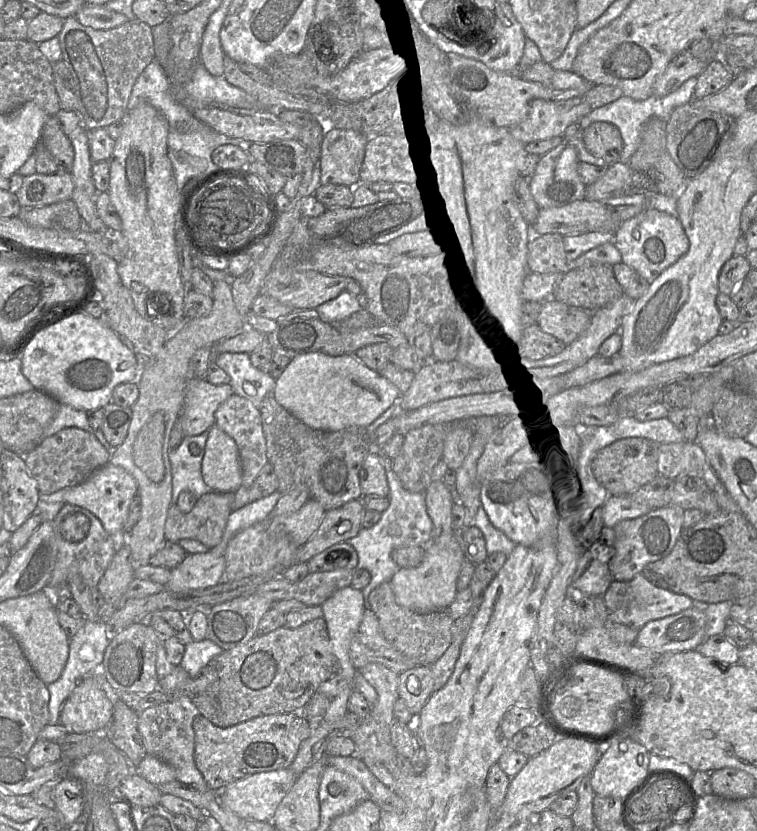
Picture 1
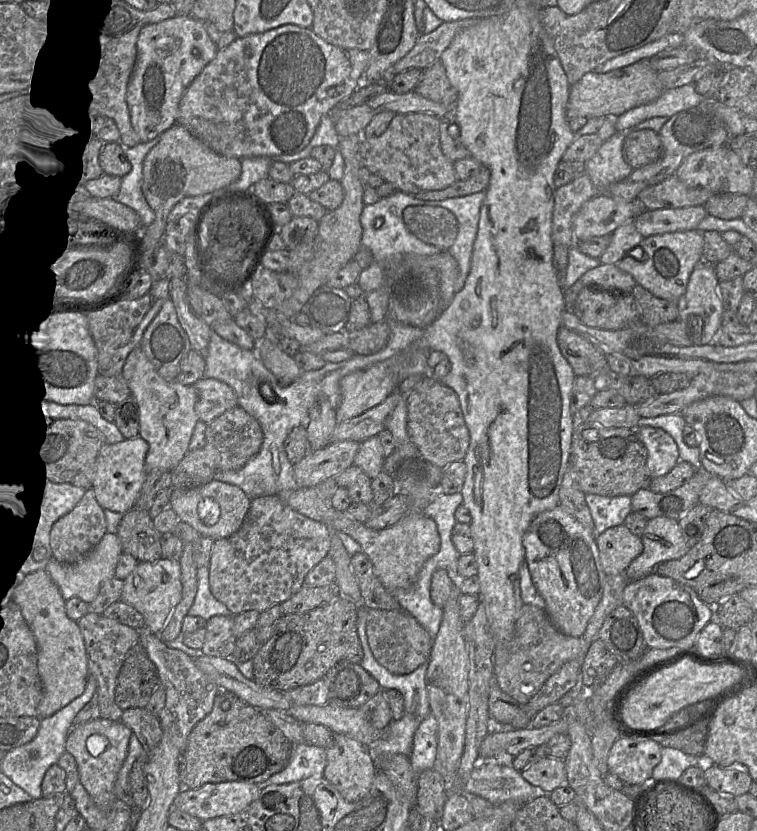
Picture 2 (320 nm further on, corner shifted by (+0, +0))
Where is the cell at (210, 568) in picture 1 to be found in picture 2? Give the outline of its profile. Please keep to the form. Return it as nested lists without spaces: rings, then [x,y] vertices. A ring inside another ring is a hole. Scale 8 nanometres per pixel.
[[[160,558],[154,562],[139,562],[124,580],[121,601],[134,607],[145,620],[145,627],[159,634],[182,597],[181,566],[179,560]]]

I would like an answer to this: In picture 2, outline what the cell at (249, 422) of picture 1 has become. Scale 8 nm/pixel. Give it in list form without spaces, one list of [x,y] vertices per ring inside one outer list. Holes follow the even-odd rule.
[[[203,377],[193,387],[197,393],[195,412],[205,424],[238,405],[234,390],[222,381]]]

